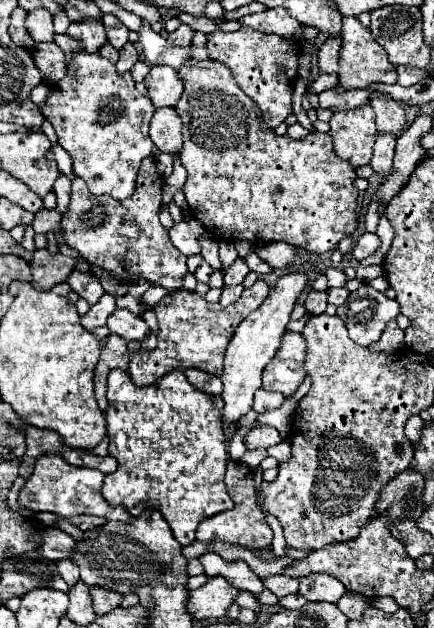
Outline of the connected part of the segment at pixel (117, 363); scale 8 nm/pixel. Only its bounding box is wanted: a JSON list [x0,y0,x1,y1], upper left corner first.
[95,334,129,412]

